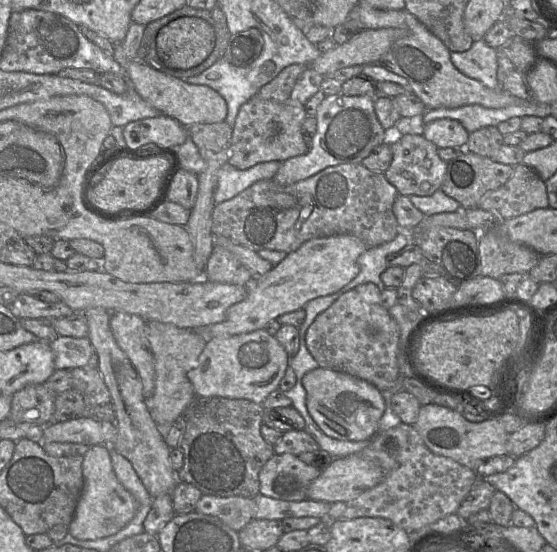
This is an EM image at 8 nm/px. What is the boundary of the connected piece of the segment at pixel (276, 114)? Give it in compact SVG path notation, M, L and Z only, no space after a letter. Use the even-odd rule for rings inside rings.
M254 96L244 103L232 128L230 154L227 162L239 170L246 170L258 163L283 162L304 155L309 147L302 134L302 123L307 113L303 104L288 99L276 102Z

